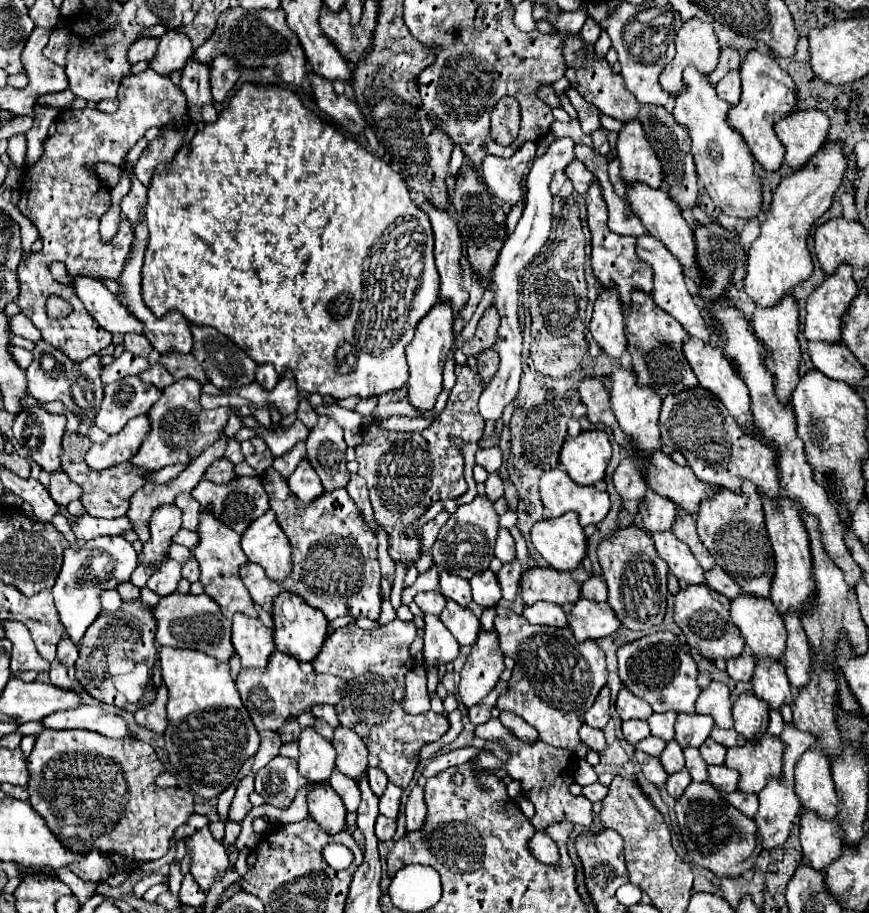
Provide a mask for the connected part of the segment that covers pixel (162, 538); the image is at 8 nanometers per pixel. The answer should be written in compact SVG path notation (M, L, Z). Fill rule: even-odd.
M163 505L155 511L155 517L151 517L151 539L143 543L139 563L157 567L169 557L171 539L181 529L181 513L177 505Z

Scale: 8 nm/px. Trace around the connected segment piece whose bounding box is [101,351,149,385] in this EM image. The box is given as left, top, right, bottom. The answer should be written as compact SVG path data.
M123 351L113 363L109 363L107 367L103 367L103 371L101 371L101 383L107 385L107 383L119 381L119 379L123 379L127 375L139 375L145 369L149 369L149 361L147 359L135 357L133 353Z

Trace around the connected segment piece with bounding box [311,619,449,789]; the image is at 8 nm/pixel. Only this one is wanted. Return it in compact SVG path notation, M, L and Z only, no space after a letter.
M395 619L379 629L359 629L347 625L333 631L323 651L313 659L317 673L347 677L351 693L335 707L341 725L353 729L369 749L369 767L379 767L389 783L407 789L419 765L419 751L423 745L441 739L449 731L445 715L427 711L423 715L407 715L401 707L405 693L405 675L413 665L409 645L417 635L413 621Z

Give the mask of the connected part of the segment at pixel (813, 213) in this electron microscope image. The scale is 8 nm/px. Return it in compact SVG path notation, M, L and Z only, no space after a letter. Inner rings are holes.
M827 141L805 167L785 177L773 193L771 207L761 223L761 233L753 241L747 259L745 293L761 307L771 307L781 301L795 285L813 273L813 261L807 249L807 235L811 225L831 207L833 195L839 189L845 171L851 165L843 153L841 141Z

